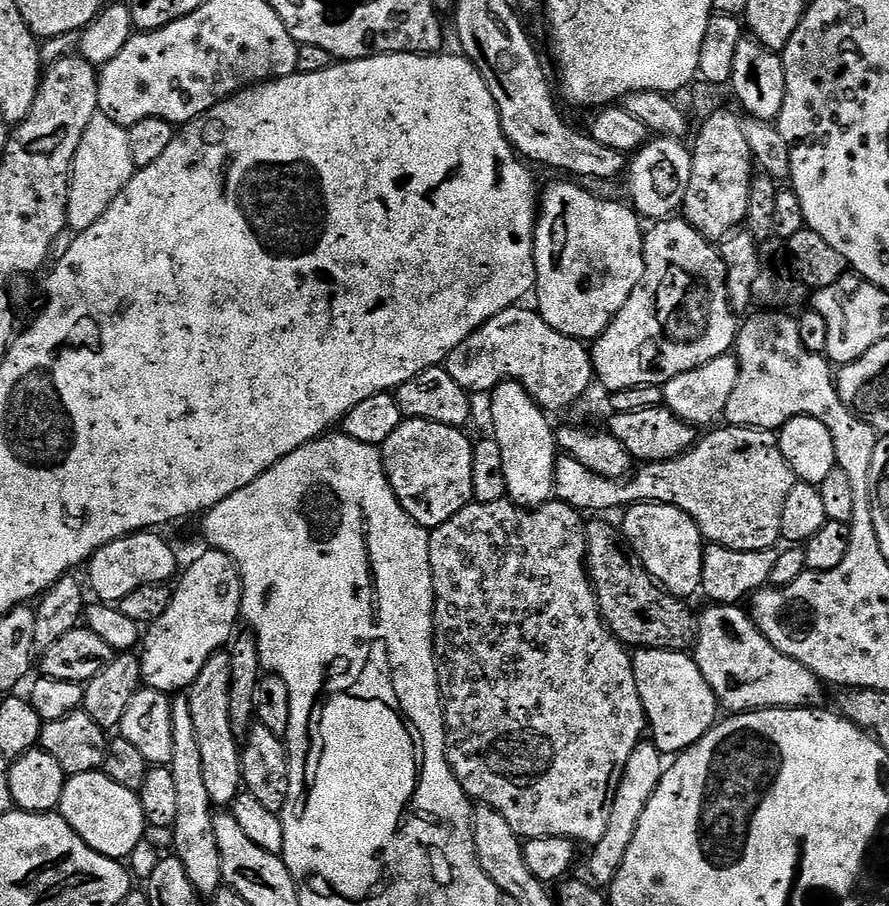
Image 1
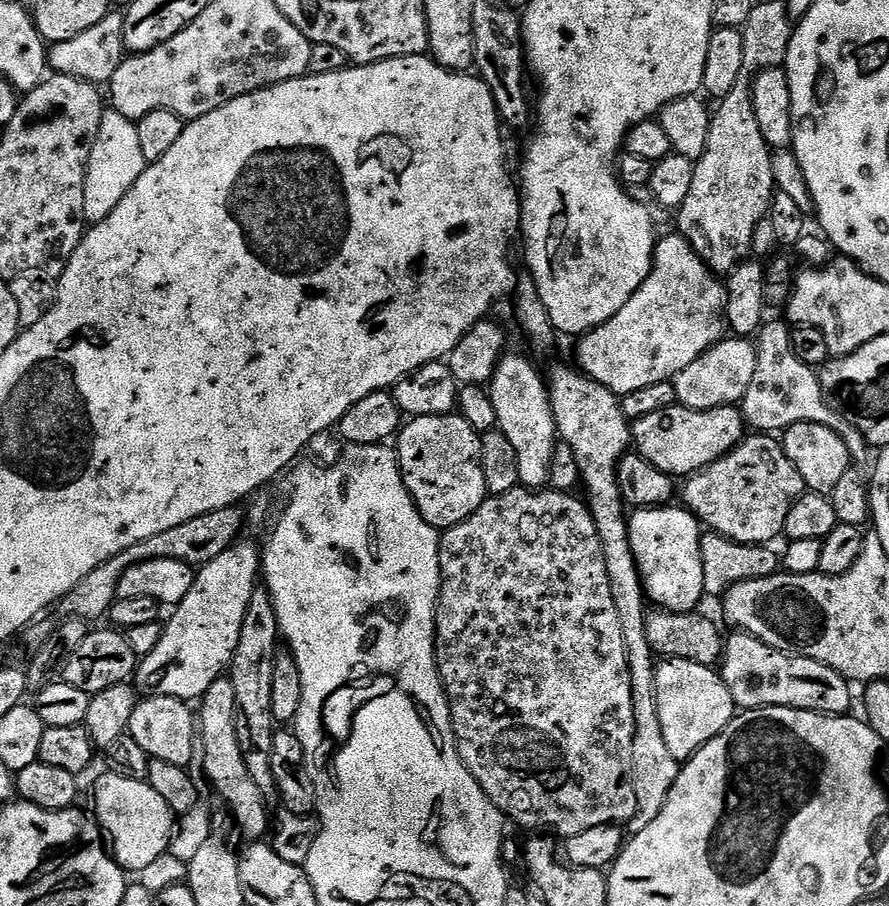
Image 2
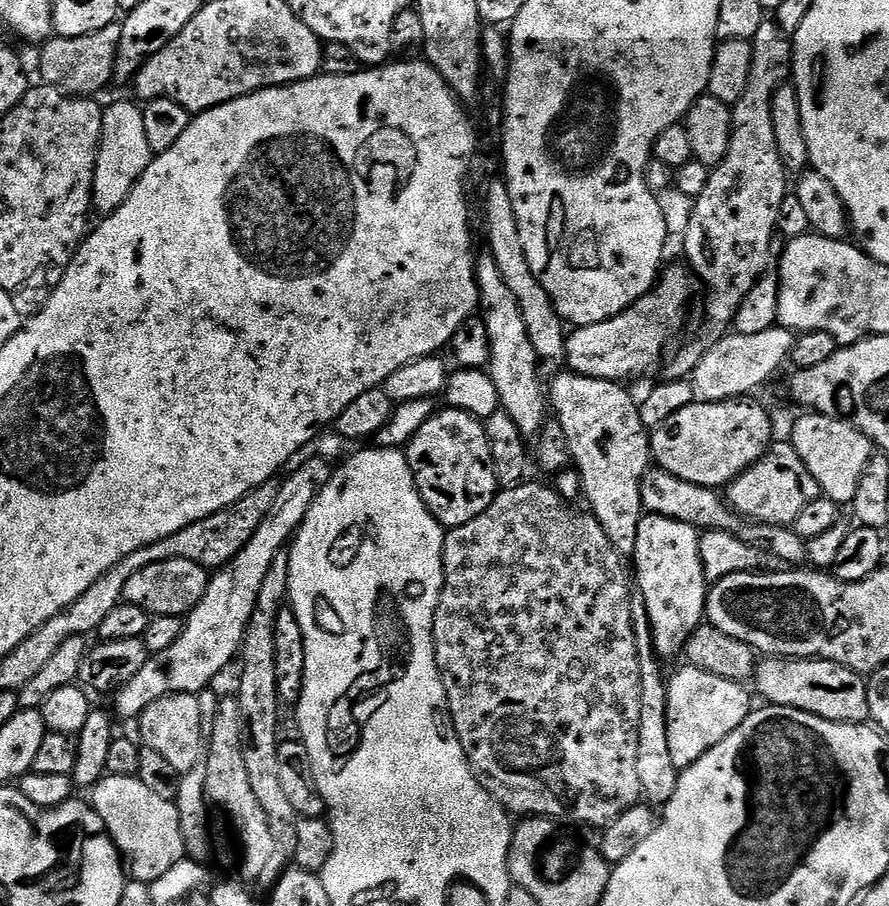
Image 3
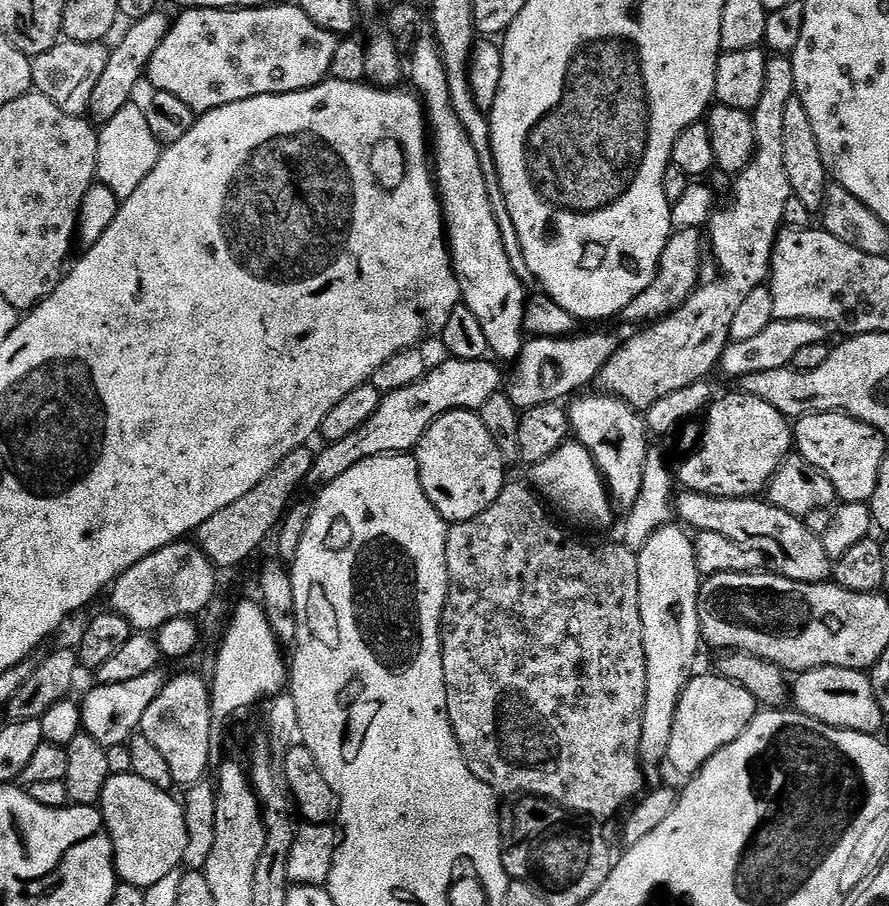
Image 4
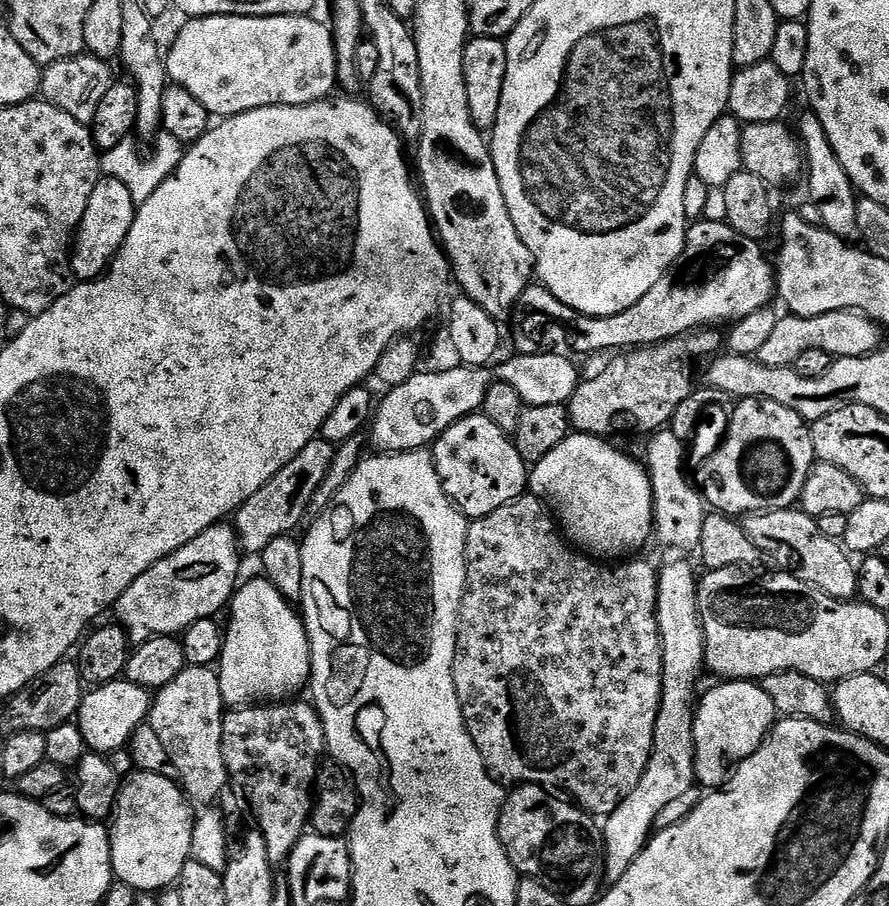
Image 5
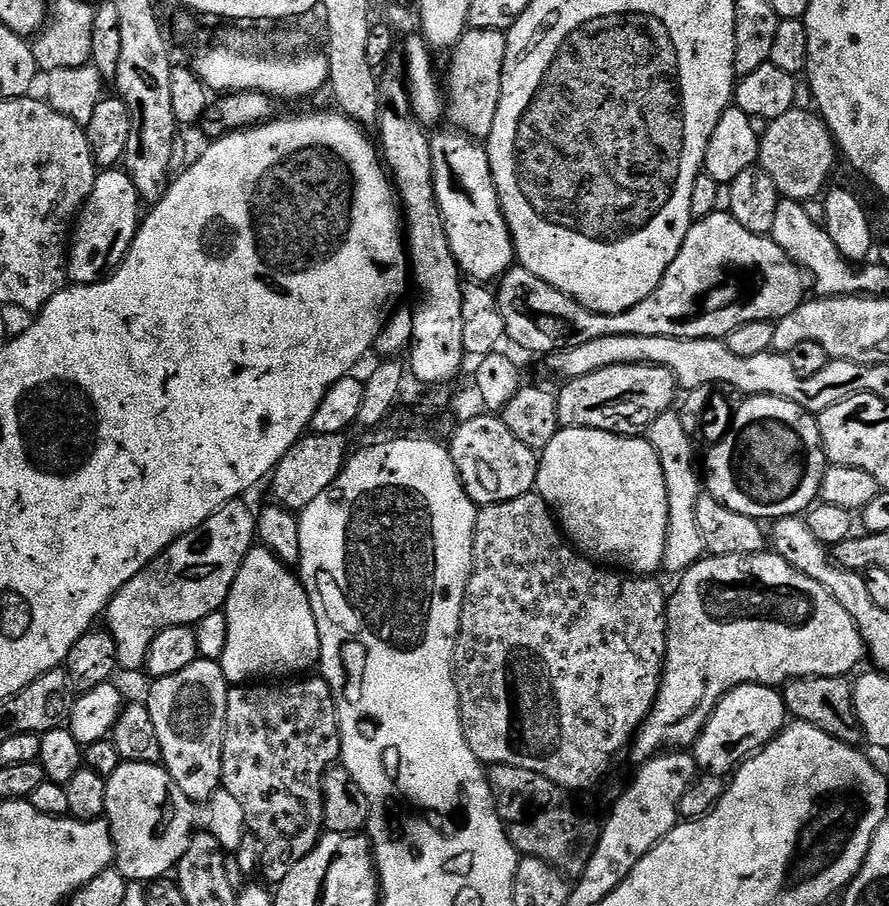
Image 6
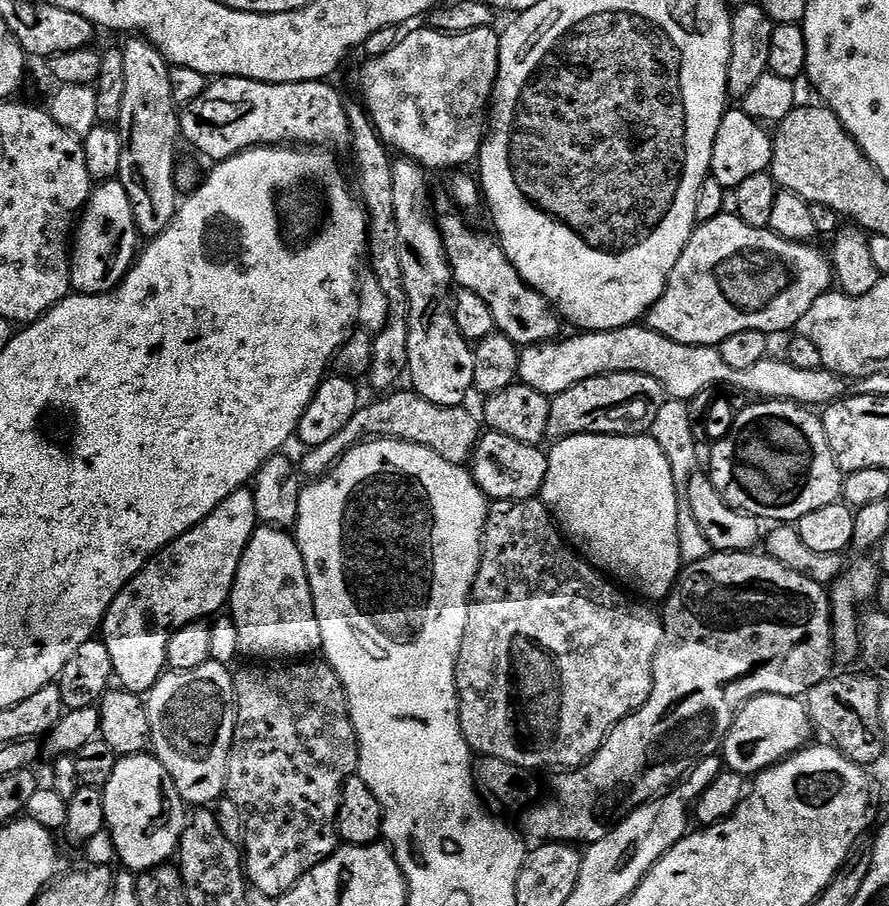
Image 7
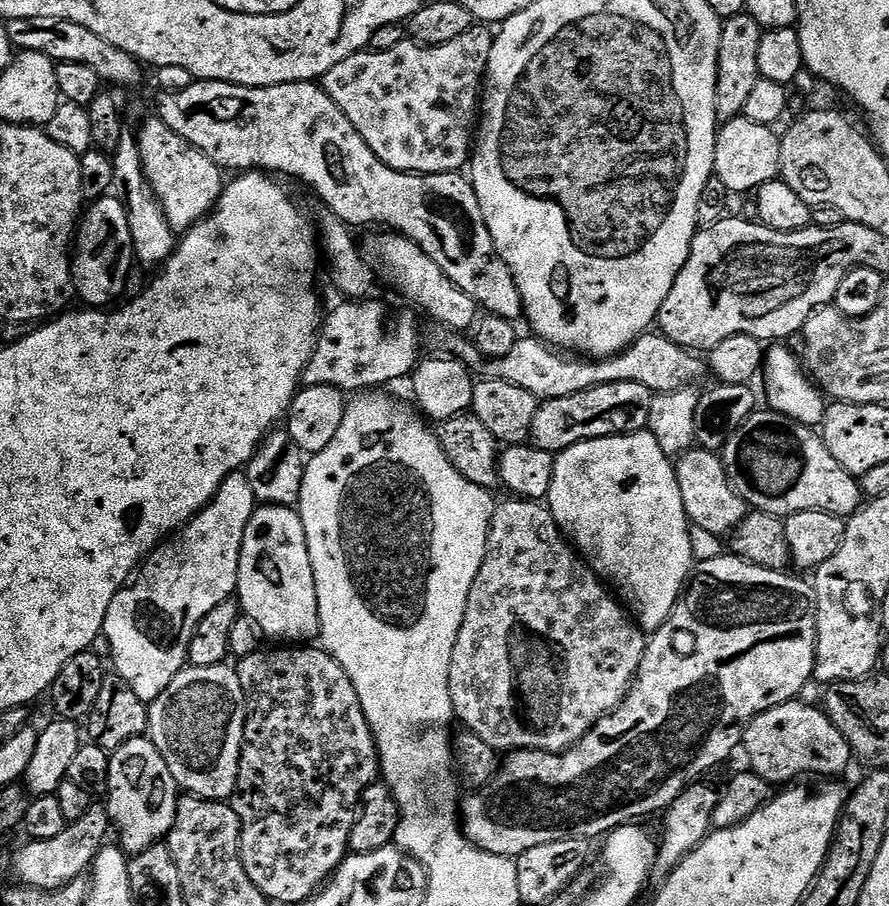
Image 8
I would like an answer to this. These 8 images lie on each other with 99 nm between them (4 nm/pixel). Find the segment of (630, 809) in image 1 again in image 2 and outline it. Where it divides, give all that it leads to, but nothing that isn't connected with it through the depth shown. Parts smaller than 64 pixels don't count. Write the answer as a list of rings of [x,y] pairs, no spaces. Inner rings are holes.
[[[556,364],[549,372],[546,372],[548,385],[548,397],[550,406],[554,410],[554,422],[559,439],[570,446],[570,450],[576,459],[576,465],[580,471],[582,488],[588,491],[586,503],[592,511],[594,526],[598,530],[598,538],[602,542],[602,554],[606,558],[606,574],[610,574],[610,594],[614,594],[614,606],[618,610],[618,622],[622,622],[622,642],[626,642],[626,662],[630,670],[630,688],[634,698],[634,746],[632,747],[632,779],[636,781],[636,797],[638,798],[638,810],[636,817],[630,821],[633,833],[646,830],[654,818],[662,810],[674,782],[678,778],[682,764],[670,754],[666,747],[666,738],[662,735],[662,722],[658,718],[658,686],[656,685],[656,665],[658,657],[652,651],[650,642],[646,636],[646,618],[650,611],[650,601],[644,591],[644,584],[640,580],[640,571],[634,558],[634,550],[630,546],[628,537],[628,516],[626,501],[620,492],[620,459],[629,455],[632,443],[632,424],[627,414],[621,397],[614,395],[606,386],[588,379],[583,372],[575,367],[567,368],[564,364]]]

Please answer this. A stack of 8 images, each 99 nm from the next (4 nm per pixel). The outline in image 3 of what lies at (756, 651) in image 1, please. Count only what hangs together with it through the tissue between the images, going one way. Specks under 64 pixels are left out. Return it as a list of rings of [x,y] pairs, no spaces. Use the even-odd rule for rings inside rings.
[[[764,658],[759,661],[756,665],[756,674],[754,677],[754,685],[756,684],[755,691],[758,693],[760,691],[761,701],[767,702],[768,704],[777,704],[778,706],[786,706],[787,708],[797,708],[798,710],[802,710],[803,712],[809,712],[810,714],[814,714],[818,718],[826,718],[827,720],[833,720],[834,722],[838,722],[839,724],[862,724],[865,723],[869,719],[868,714],[870,712],[869,703],[867,701],[867,679],[861,673],[855,672],[854,670],[850,670],[846,666],[842,666],[841,664],[835,664],[834,662],[830,662],[829,660],[797,660],[795,658]]]

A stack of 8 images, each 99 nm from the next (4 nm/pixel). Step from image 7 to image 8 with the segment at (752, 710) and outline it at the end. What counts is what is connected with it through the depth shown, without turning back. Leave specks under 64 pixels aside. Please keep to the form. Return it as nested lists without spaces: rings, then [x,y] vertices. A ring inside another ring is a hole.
[[[799,699],[786,702],[782,706],[774,706],[762,714],[758,714],[749,722],[748,727],[744,730],[742,741],[742,752],[748,755],[751,771],[760,775],[763,780],[767,780],[772,786],[788,786],[793,782],[799,781],[807,772],[816,772],[820,778],[840,778],[840,775],[848,768],[848,763],[853,763],[854,757],[852,748],[842,738],[838,726],[830,722],[828,713],[816,708],[812,704],[800,704]]]

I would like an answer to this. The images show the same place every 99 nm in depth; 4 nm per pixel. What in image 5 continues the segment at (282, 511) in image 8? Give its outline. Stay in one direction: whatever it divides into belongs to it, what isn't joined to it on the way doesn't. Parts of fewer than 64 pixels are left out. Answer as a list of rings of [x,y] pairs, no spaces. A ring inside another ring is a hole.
[[[267,578],[259,579],[245,579],[230,601],[232,613],[218,661],[220,689],[228,706],[287,701],[295,692],[305,691],[312,675],[312,644],[301,613]]]

